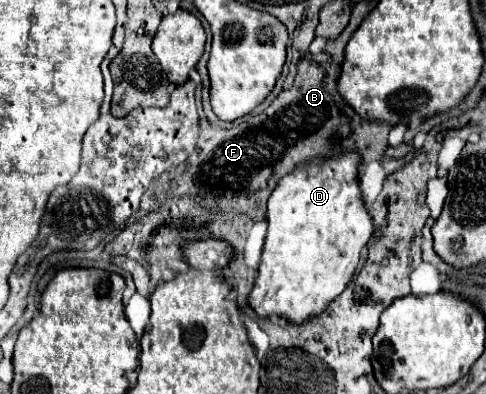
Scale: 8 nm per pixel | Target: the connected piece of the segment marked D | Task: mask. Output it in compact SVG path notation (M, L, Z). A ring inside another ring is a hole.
M344 152L344 156L336 156L336 160L308 160L308 164L300 164L296 172L290 172L280 180L268 200L268 234L258 278L250 292L250 306L258 316L278 314L300 324L322 314L326 304L344 292L358 266L360 250L374 232L374 222L364 206L358 182L360 164L362 156L358 152Z

